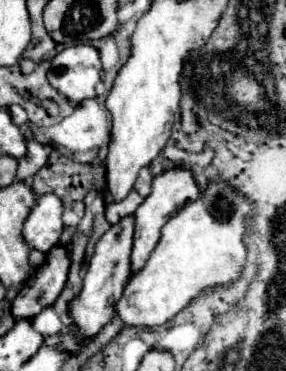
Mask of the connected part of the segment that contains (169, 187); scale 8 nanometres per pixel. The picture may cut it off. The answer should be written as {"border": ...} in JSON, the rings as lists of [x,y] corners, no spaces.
{"border":[[[170,169],[158,177],[154,177],[152,193],[144,199],[144,203],[134,213],[134,243],[132,243],[132,255],[130,255],[132,275],[138,273],[146,265],[152,249],[156,247],[156,243],[160,239],[160,229],[164,227],[164,223],[168,223],[168,219],[172,215],[176,215],[176,211],[180,211],[180,207],[184,205],[186,199],[198,199],[198,193],[200,191],[188,169]]]}

